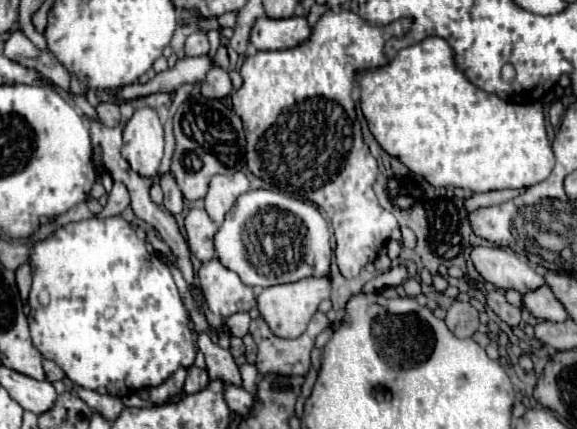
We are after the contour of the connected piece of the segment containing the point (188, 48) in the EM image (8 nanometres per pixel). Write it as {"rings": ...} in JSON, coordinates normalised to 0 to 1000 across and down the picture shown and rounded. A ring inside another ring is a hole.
{"rings":[[[338,75],[321,98],[321,126],[324,131],[352,131],[362,121],[362,93],[355,75]]]}

